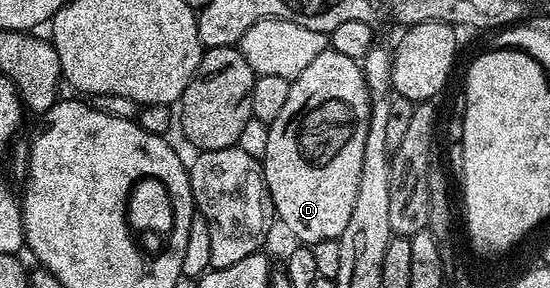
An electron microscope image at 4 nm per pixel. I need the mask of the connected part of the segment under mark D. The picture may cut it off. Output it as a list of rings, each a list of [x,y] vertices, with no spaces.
[[[330,50],[317,54],[299,77],[291,81],[285,107],[268,127],[269,146],[265,146],[261,163],[278,223],[283,223],[299,239],[296,241],[310,246],[322,240],[338,240],[345,226],[349,226],[353,205],[357,203],[357,182],[361,182],[370,113],[371,95],[360,61],[345,58],[345,54]]]

